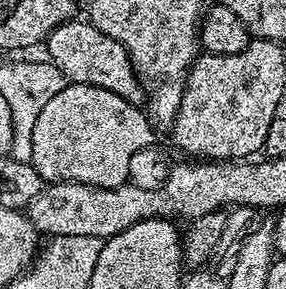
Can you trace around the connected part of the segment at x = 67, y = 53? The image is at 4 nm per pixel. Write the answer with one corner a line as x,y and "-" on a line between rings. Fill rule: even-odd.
88,20
78,21
60,24
46,37
45,57
54,65
55,70
65,76
67,83
104,88
134,105
141,105
146,98
146,88
134,70
126,49
112,40
112,36
104,36
104,32
100,32
100,28
96,28

